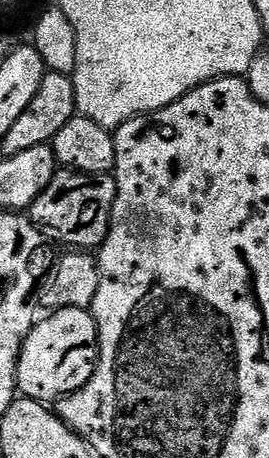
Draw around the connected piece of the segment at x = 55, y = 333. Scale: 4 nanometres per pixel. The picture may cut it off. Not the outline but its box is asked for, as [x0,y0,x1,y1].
[17,306,98,404]

